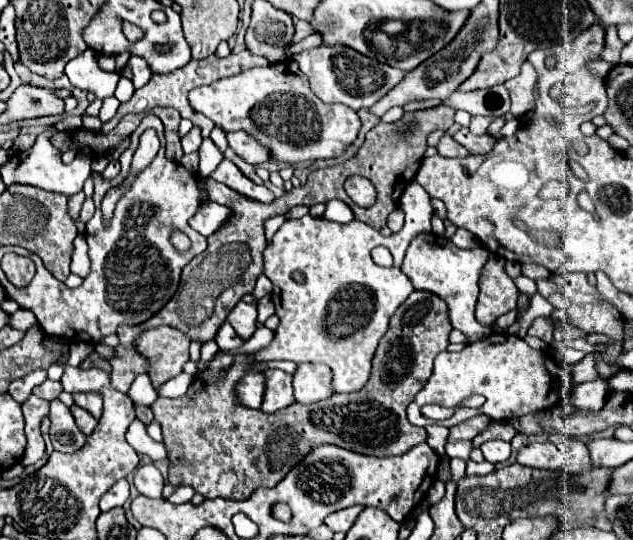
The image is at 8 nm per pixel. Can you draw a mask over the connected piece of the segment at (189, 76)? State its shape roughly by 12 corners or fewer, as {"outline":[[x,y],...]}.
{"outline":[[249,50],[191,60],[173,74],[153,74],[101,130],[129,112],[171,106],[209,136],[215,124],[189,106],[191,88],[267,66]]}

